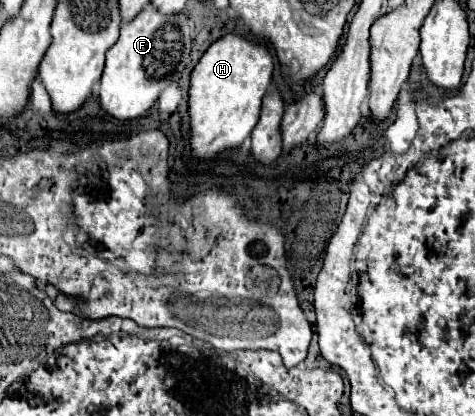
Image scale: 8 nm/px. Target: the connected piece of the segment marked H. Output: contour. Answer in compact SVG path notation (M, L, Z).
M229 33L217 39L199 59L191 73L189 115L191 115L191 151L197 159L239 147L253 131L261 113L261 99L271 83L273 55L261 43L251 43L241 35Z

